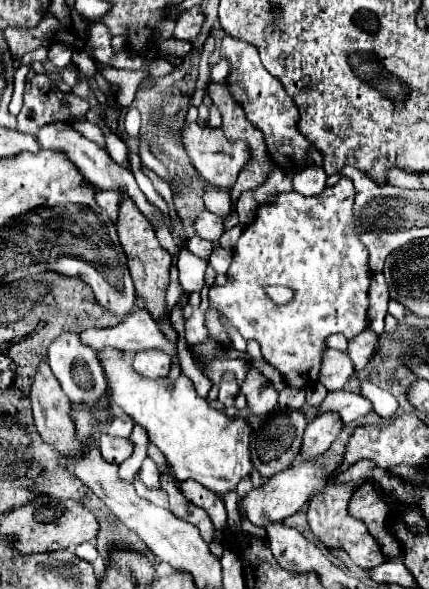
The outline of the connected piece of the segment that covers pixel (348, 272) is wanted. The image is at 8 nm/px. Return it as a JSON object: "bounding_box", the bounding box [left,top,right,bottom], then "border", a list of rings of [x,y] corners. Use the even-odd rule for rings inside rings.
{"bounding_box":[205,177,371,389],"border":[[[341,177],[333,187],[325,187],[315,197],[305,197],[295,191],[281,193],[273,203],[259,205],[255,221],[243,229],[235,249],[233,263],[227,271],[227,283],[223,287],[209,289],[209,311],[205,313],[205,327],[209,339],[217,341],[221,349],[231,349],[233,343],[227,335],[227,329],[221,323],[221,317],[227,317],[233,327],[239,329],[245,341],[257,341],[267,363],[279,369],[287,387],[305,389],[319,379],[321,359],[327,351],[327,337],[333,333],[343,333],[347,341],[363,333],[369,311],[367,287],[371,281],[371,269],[367,265],[367,249],[353,237],[353,205],[355,189],[353,183]],[[263,285],[283,285],[293,289],[293,299],[285,305],[273,303],[265,293]]]}

